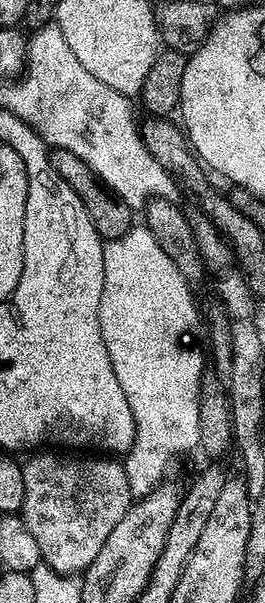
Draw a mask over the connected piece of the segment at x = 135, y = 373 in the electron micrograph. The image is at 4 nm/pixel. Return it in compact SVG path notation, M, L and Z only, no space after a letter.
M135 226L128 234L124 234L115 240L105 241L102 245L104 250L104 294L100 298L100 330L104 334L104 346L108 346L108 358L112 358L112 370L116 370L116 378L120 382L120 390L124 390L124 398L128 398L128 406L132 406L132 418L136 422L136 438L132 442L130 451L125 453L124 463L128 474L128 486L130 487L131 497L141 498L148 495L158 484L163 483L166 467L170 464L173 456L178 456L181 452L186 452L189 448L197 449L200 441L200 382L204 365L202 365L202 344L204 348L204 328L198 325L198 308L194 305L192 285L185 280L176 270L176 262L164 254L160 242L152 238L152 234L145 226Z

